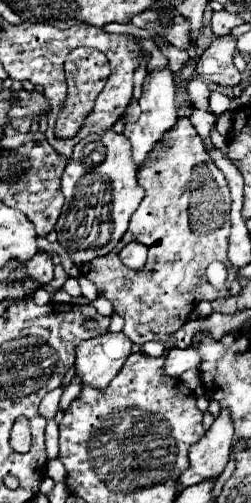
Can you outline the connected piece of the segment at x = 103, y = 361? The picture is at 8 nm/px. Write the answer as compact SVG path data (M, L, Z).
M102 334L92 340L84 340L76 348L76 374L82 376L86 386L106 388L110 380L120 372L130 356L132 342L118 334Z

